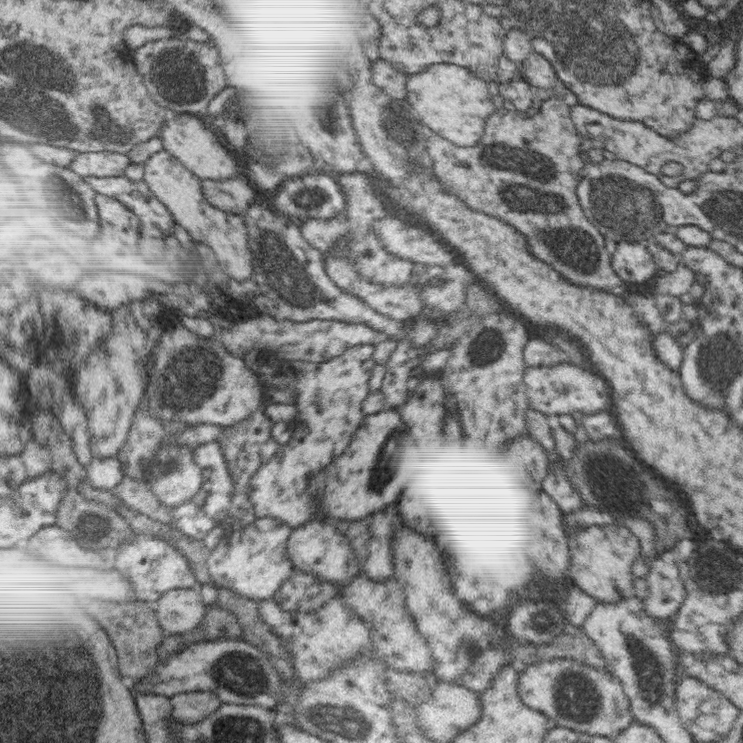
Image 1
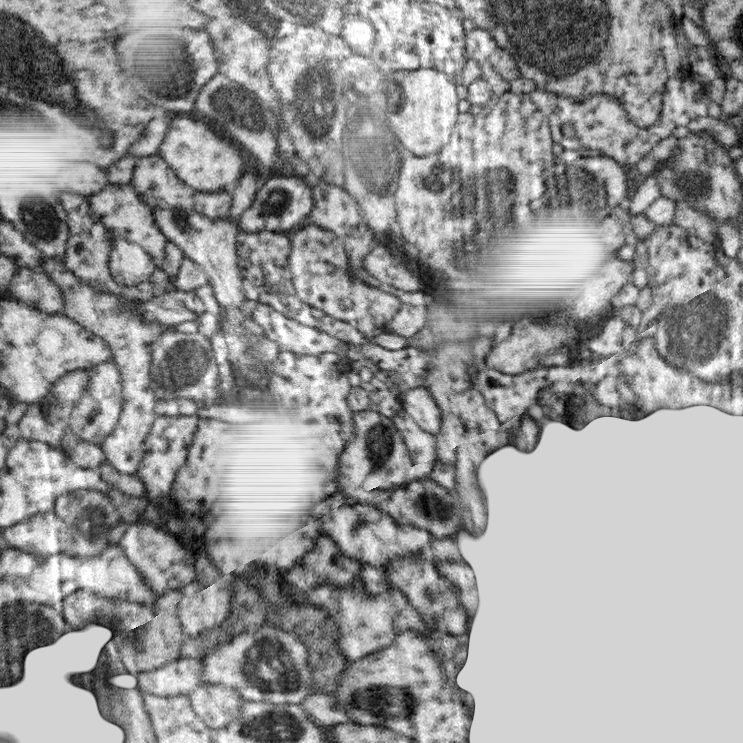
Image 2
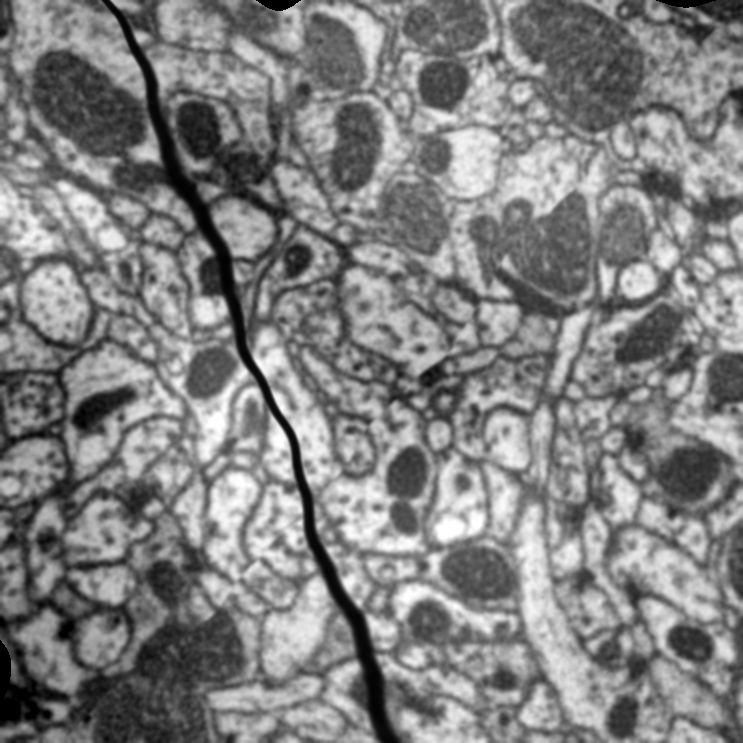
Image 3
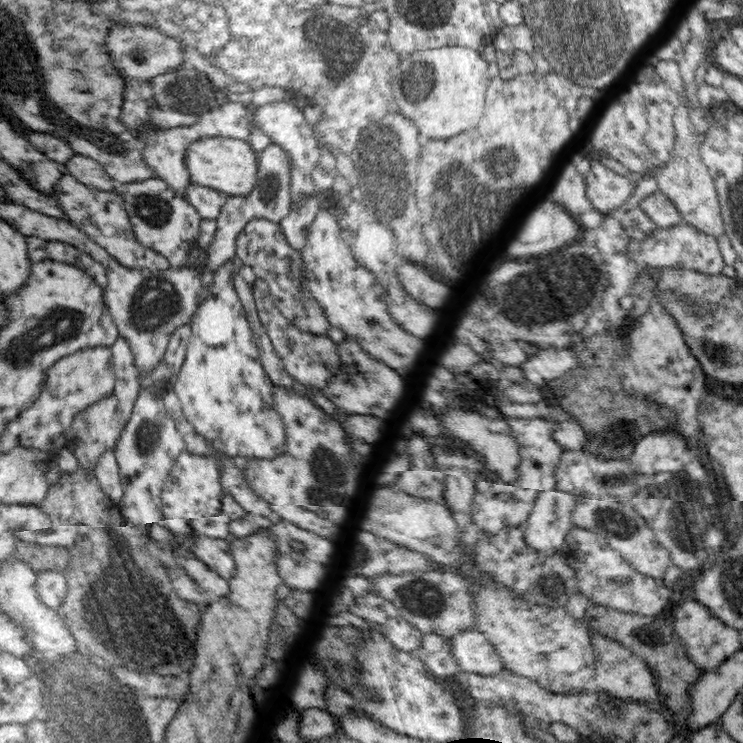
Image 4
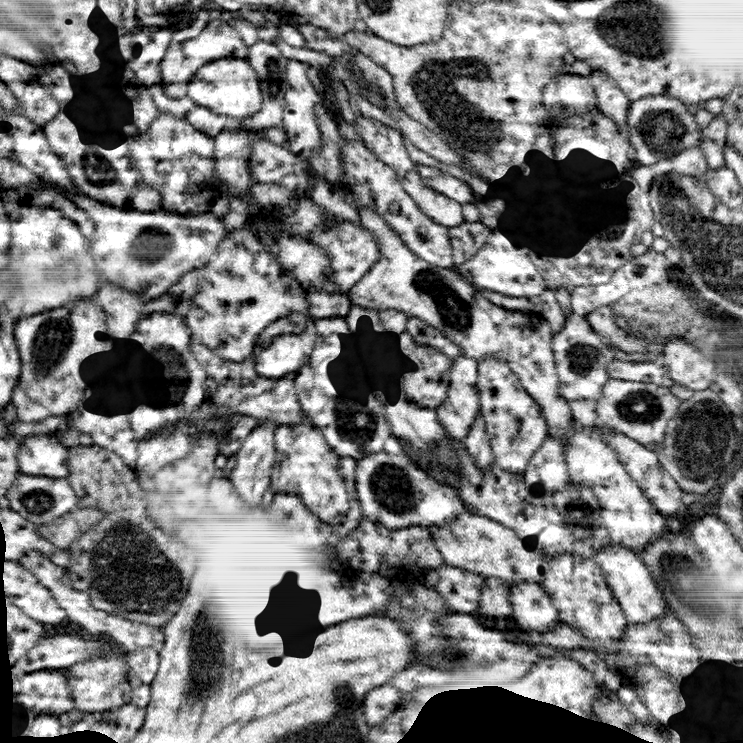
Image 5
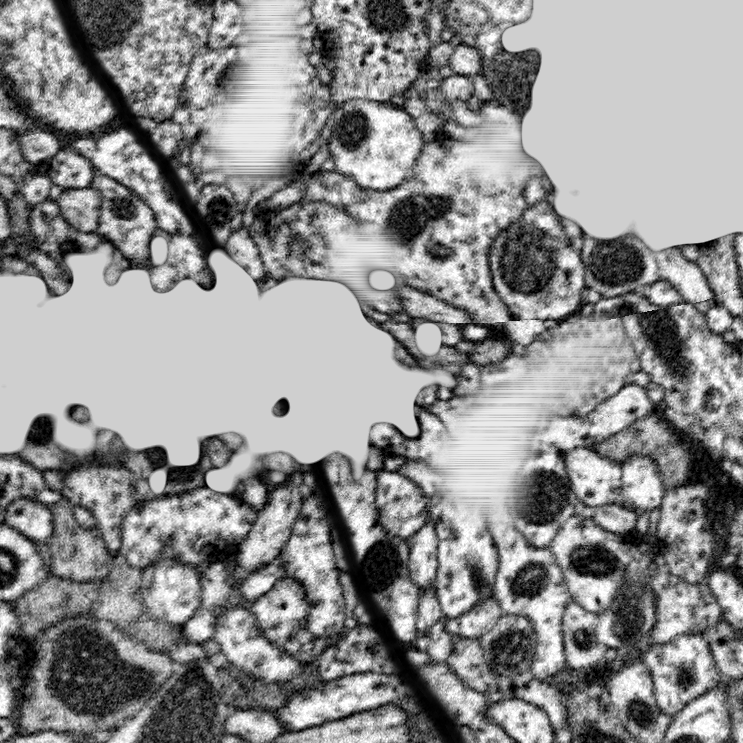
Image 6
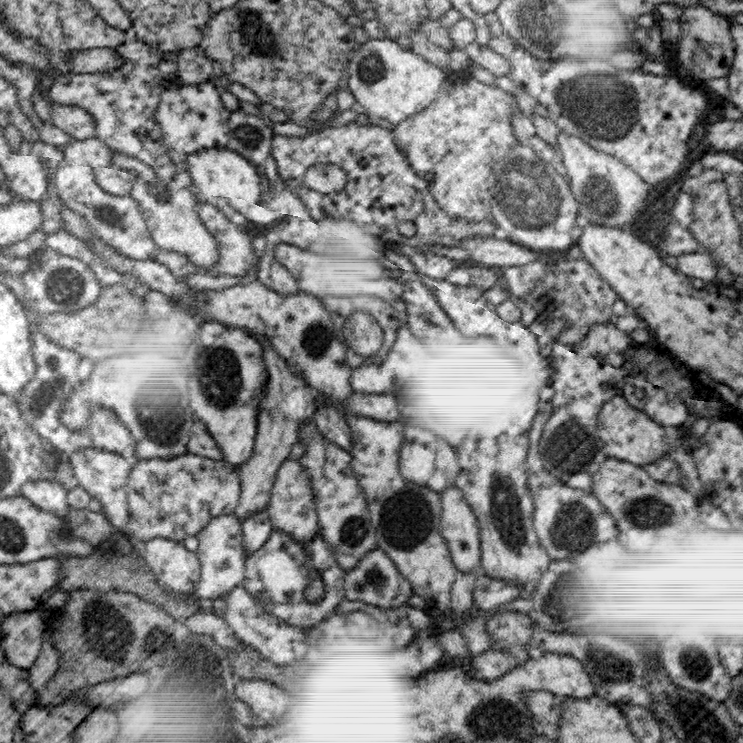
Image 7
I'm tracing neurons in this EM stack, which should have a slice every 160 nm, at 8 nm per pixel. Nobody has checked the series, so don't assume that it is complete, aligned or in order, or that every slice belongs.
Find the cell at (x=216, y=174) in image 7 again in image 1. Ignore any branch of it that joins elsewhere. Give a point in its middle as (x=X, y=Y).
(x=205, y=154)

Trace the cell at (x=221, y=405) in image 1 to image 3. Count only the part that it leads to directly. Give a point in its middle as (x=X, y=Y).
(x=250, y=407)

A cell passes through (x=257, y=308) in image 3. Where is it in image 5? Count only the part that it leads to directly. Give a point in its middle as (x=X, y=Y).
(x=272, y=65)

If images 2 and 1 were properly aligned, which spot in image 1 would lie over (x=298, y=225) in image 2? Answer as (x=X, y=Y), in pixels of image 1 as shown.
(x=315, y=217)

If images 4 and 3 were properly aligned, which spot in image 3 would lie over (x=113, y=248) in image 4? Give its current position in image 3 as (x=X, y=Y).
(x=171, y=316)

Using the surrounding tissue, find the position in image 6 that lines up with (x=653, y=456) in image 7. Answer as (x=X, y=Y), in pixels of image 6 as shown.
(x=617, y=511)

